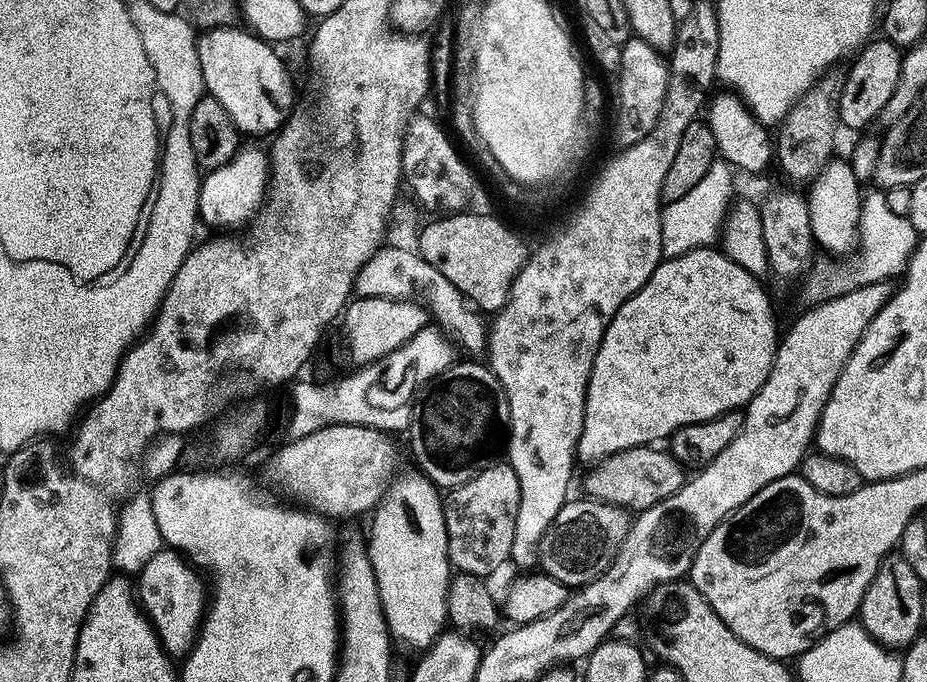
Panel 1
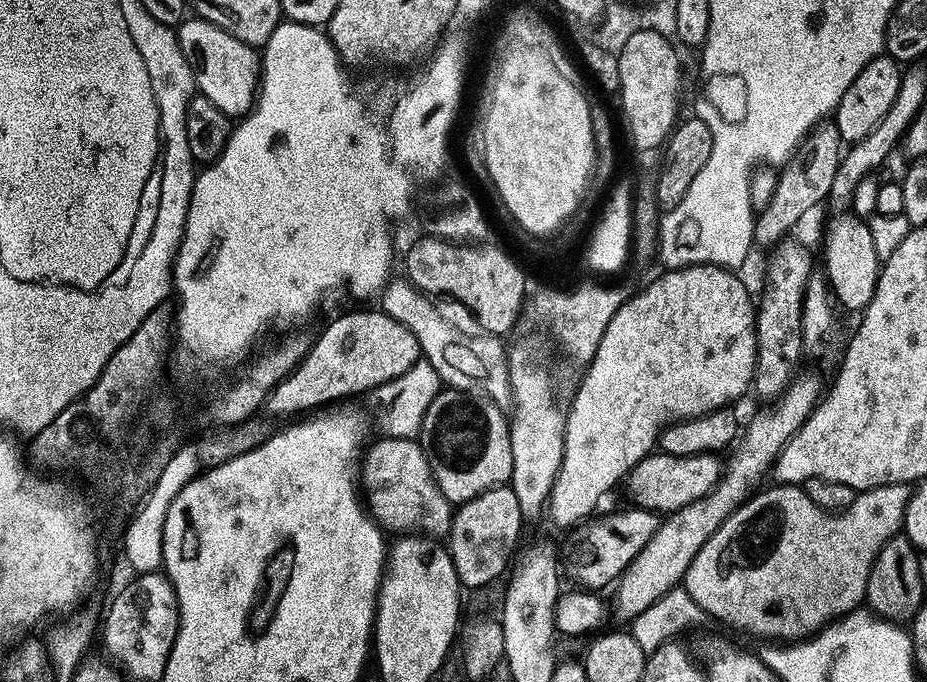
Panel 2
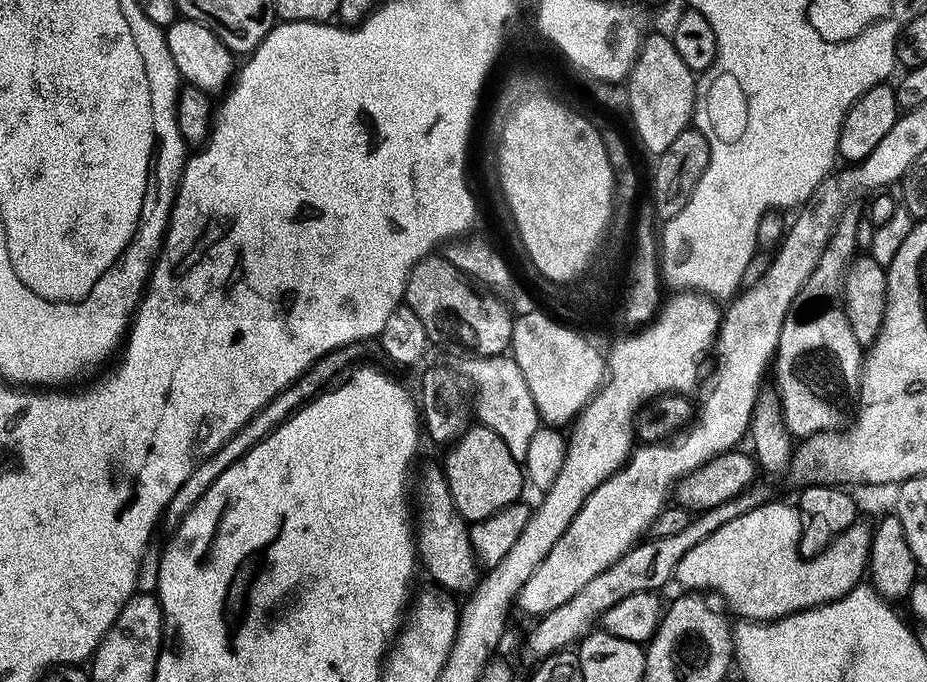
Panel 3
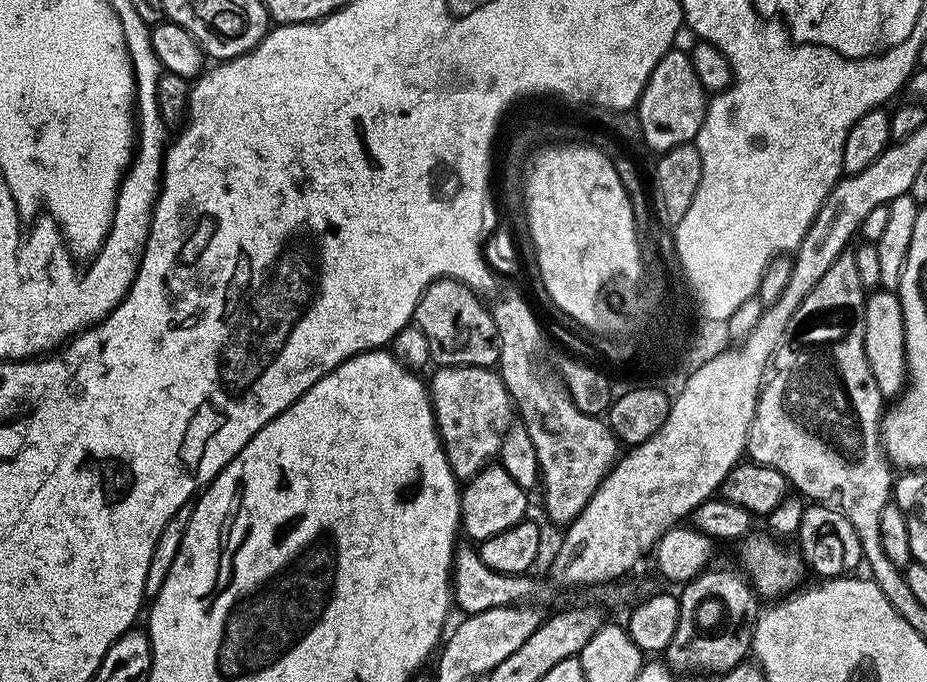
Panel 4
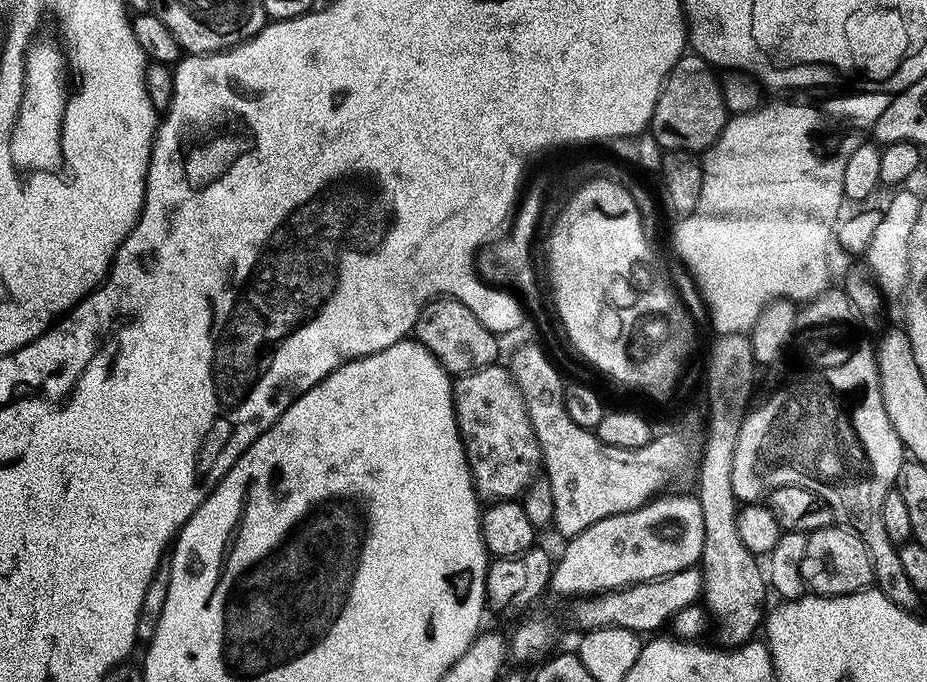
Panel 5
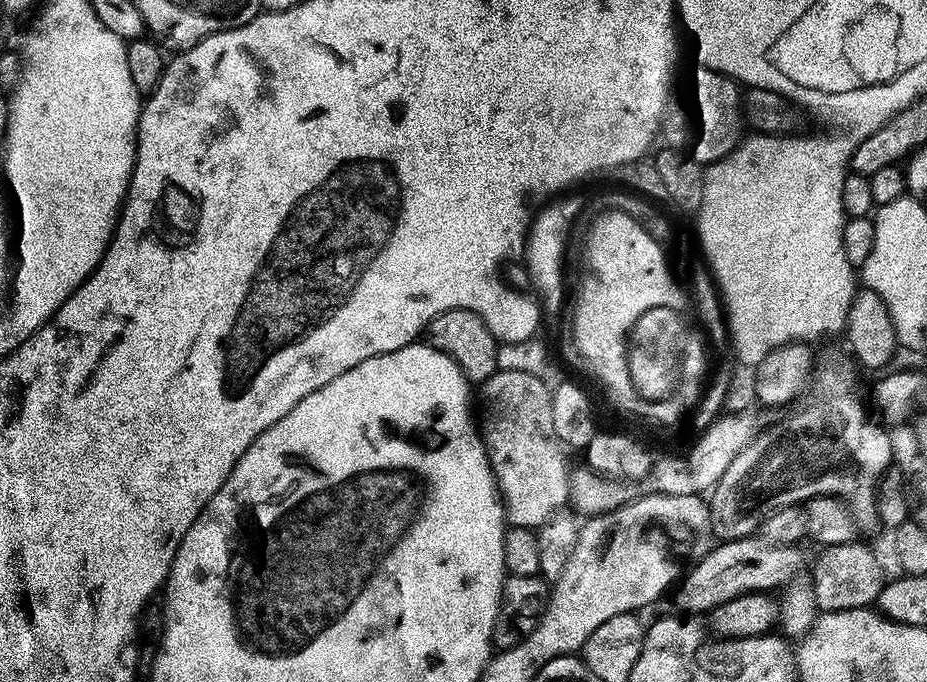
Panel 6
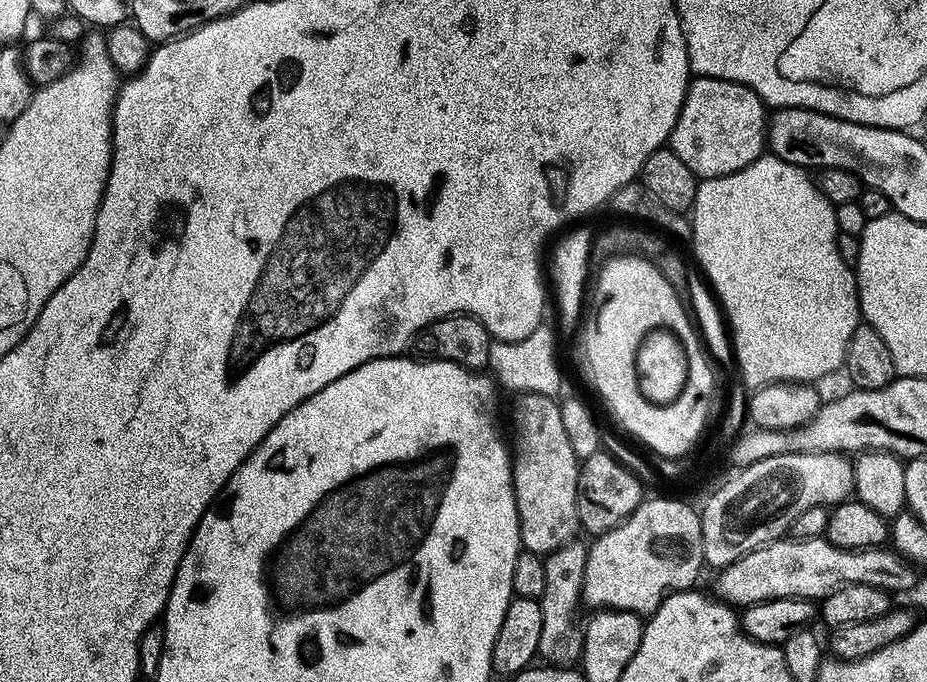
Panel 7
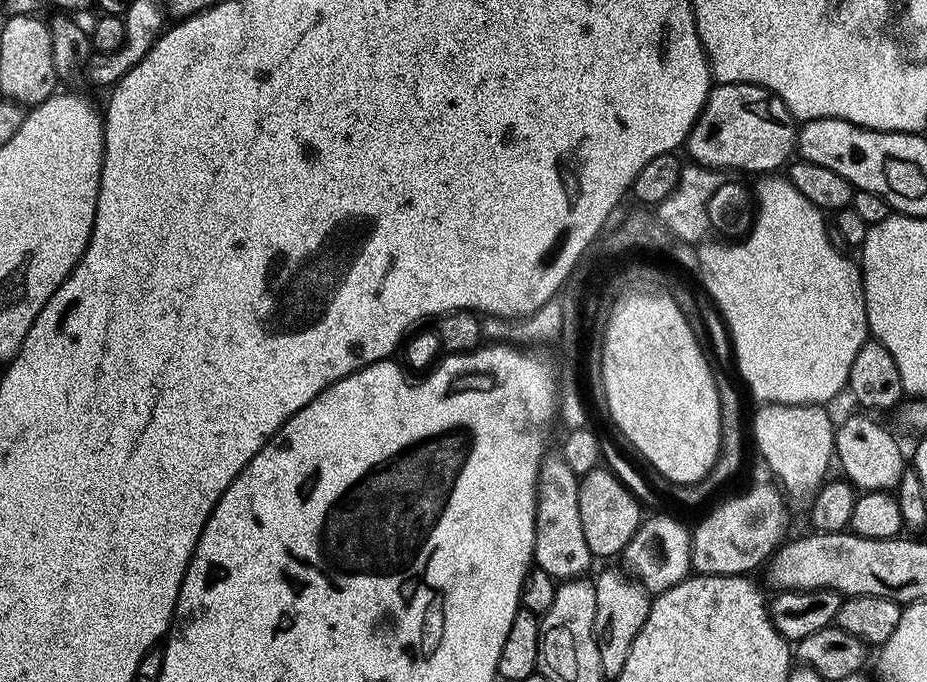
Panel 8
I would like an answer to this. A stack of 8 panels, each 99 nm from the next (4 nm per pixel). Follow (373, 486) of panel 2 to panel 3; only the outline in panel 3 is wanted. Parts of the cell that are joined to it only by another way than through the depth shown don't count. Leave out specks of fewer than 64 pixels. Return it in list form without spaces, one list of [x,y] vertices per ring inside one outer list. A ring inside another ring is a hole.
[[[436,474],[428,480],[428,489],[424,492],[424,509],[420,512],[420,517],[414,520],[414,539],[416,542],[416,551],[418,553],[419,563],[433,576],[435,583],[439,585],[443,591],[449,594],[457,594],[456,592],[471,593],[472,589],[478,583],[478,561],[472,553],[472,543],[468,538],[469,525],[464,519],[456,513],[456,507],[452,501],[452,495],[448,489],[448,485],[444,482],[443,475]]]

